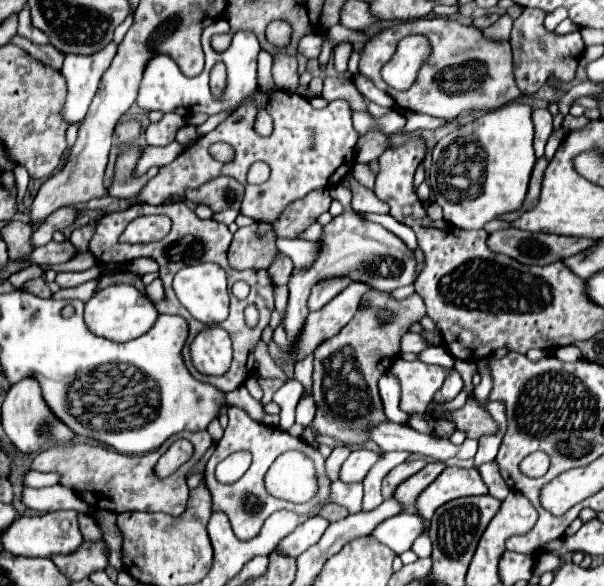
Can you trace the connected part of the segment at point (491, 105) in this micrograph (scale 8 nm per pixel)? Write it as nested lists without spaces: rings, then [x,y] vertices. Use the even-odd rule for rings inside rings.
[[[427,16],[407,22],[397,22],[389,28],[377,32],[365,46],[359,60],[359,74],[375,82],[375,85],[387,92],[399,108],[429,114],[441,118],[445,122],[455,120],[465,110],[495,110],[519,98],[519,88],[513,80],[511,68],[511,44],[509,42],[493,42],[483,36],[483,32],[475,26],[463,26],[449,18]],[[421,34],[427,36],[431,44],[431,54],[423,62],[415,84],[409,90],[393,90],[383,78],[379,78],[379,58],[391,58],[397,50],[401,38]]]

